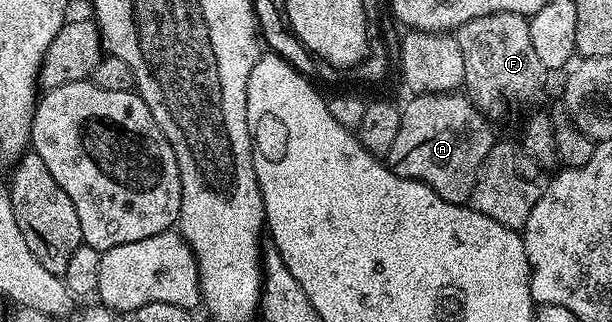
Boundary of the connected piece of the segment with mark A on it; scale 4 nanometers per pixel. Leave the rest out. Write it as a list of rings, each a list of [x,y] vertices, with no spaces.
[[[462,92],[420,93],[401,109],[401,131],[385,161],[397,175],[433,187],[441,199],[466,205],[489,151],[497,144],[492,122]]]

